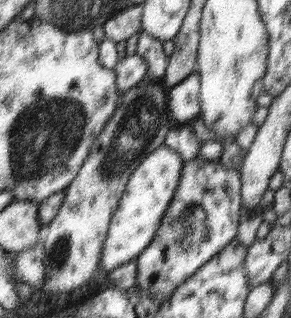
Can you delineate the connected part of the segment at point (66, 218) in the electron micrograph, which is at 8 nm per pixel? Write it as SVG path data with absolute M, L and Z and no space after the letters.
M145 75L136 85L121 94L120 106L116 106L116 111L92 142L88 157L84 159L72 183L65 189L65 196L56 217L53 217L48 224L48 235L43 244L45 253L43 291L46 296L55 295L53 293L71 294L75 289L86 285L94 276L99 266L110 220L120 203L119 199L124 195L128 178L149 153L156 151L165 142L166 134L171 130L169 121L172 117L168 112L167 94L163 87L163 79L154 79Z

